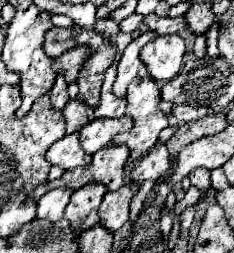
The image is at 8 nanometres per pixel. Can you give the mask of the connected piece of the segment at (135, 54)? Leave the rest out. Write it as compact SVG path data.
M146 31L144 35L140 35L138 39L134 39L122 53L122 59L118 63L118 75L116 75L116 81L112 85L112 93L114 95L120 95L124 97L126 95L126 89L128 85L136 79L136 77L150 77L146 65L140 61L140 49L150 43L154 37L158 37L156 31Z

